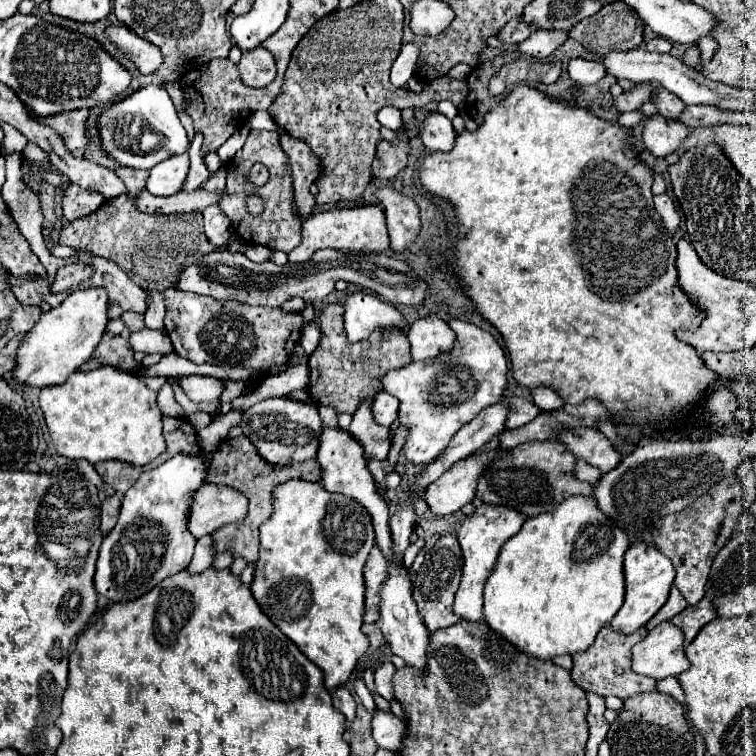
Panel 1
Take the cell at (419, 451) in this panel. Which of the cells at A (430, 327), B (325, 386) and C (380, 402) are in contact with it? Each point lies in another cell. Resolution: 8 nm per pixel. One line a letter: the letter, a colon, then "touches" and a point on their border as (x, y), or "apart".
A: touches (440, 353)
B: touches (396, 368)
C: touches (397, 399)

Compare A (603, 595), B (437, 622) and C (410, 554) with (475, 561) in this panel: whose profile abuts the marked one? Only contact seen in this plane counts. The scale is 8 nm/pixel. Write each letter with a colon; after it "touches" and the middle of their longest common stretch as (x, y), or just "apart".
A: touches (494, 567)
B: touches (459, 580)
C: apart

